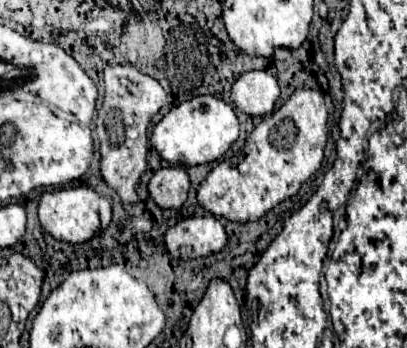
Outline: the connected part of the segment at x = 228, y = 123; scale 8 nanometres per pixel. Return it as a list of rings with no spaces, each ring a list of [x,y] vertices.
[[[194,96],[172,108],[152,130],[154,150],[174,166],[198,166],[218,160],[238,138],[240,124],[230,104],[216,96]]]

